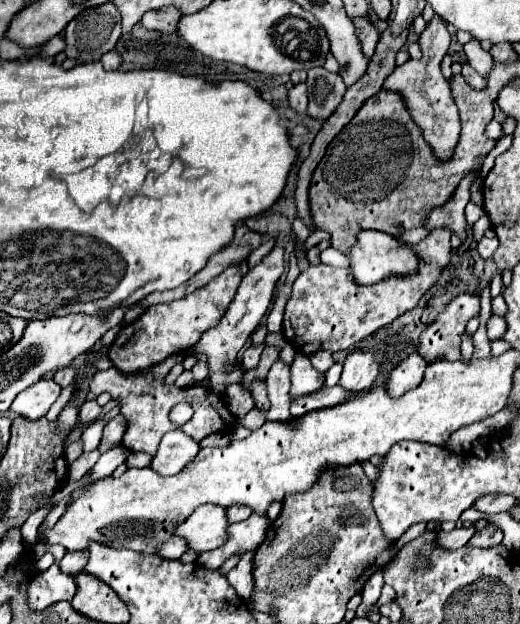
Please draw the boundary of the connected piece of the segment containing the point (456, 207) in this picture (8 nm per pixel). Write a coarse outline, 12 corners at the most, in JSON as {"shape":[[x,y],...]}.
{"shape":[[464,178],[456,196],[442,208],[428,214],[426,228],[448,226],[464,244],[466,242],[464,206],[470,200],[470,184],[474,178]]}

